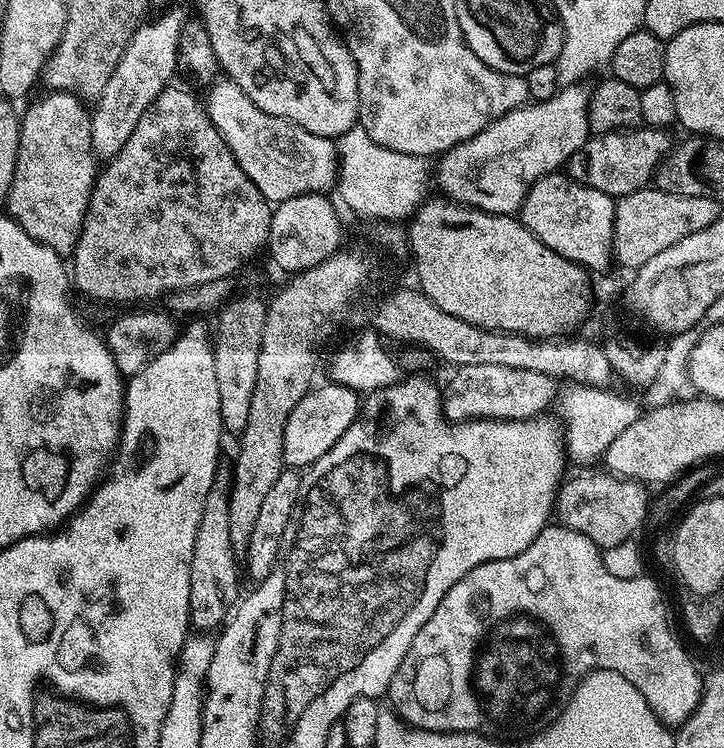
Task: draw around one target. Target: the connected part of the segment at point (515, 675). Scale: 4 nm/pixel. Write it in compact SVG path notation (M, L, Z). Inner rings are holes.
M552 522L536 535L534 542L530 542L530 546L526 546L526 550L522 550L522 554L514 554L510 558L486 562L482 566L470 570L470 574L466 574L454 586L450 586L450 590L442 598L438 610L434 610L434 614L430 614L426 626L422 626L422 630L418 630L414 642L410 642L410 650L406 650L406 658L402 658L402 666L398 666L386 696L387 699L392 699L393 705L391 704L391 707L396 714L405 723L415 728L426 728L431 732L480 732L487 720L500 720L503 716L510 715L511 712L525 712L528 716L536 716L539 712L546 711L551 704L563 705L575 690L576 685L589 672L598 668L605 668L611 672L622 674L622 678L626 678L626 682L633 684L642 694L642 698L646 698L646 702L652 707L652 713L659 720L664 721L665 725L679 726L683 724L700 704L702 675L700 676L695 662L688 657L687 650L680 645L679 638L672 633L672 628L668 625L668 608L664 605L663 590L648 577L648 574L641 574L629 580L623 580L614 574L610 574L610 570L606 570L604 565L601 549L596 547L593 540L586 538L586 534L582 534L578 530L570 530L559 522ZM559 652L560 665L540 664L543 660L558 655ZM480 655L484 655L484 664L488 668L482 669L475 676L472 671L475 670Z

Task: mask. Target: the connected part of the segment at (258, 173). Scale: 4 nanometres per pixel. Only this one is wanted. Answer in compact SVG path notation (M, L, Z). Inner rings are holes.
M224 78L213 83L206 99L208 116L218 134L234 154L238 166L258 186L261 194L273 205L295 196L324 194L338 180L338 144L335 139L310 134L302 126L289 120L266 114L233 80Z

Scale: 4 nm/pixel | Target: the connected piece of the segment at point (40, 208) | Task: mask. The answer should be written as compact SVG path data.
M49 91L44 95L48 96L34 101L20 120L20 145L6 212L18 226L22 226L22 230L26 230L26 234L30 234L30 238L42 242L42 246L54 250L62 258L68 258L76 250L88 200L92 197L92 185L98 175L98 161L92 155L92 118L80 97L70 92Z

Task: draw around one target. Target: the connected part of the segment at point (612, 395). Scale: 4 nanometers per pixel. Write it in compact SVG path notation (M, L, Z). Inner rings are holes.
M583 386L573 387L572 390L564 400L564 416L562 415L566 425L567 459L577 460L580 464L588 464L591 460L599 461L610 442L614 442L614 438L618 438L626 426L636 421L638 409L634 401L619 396L615 390Z

